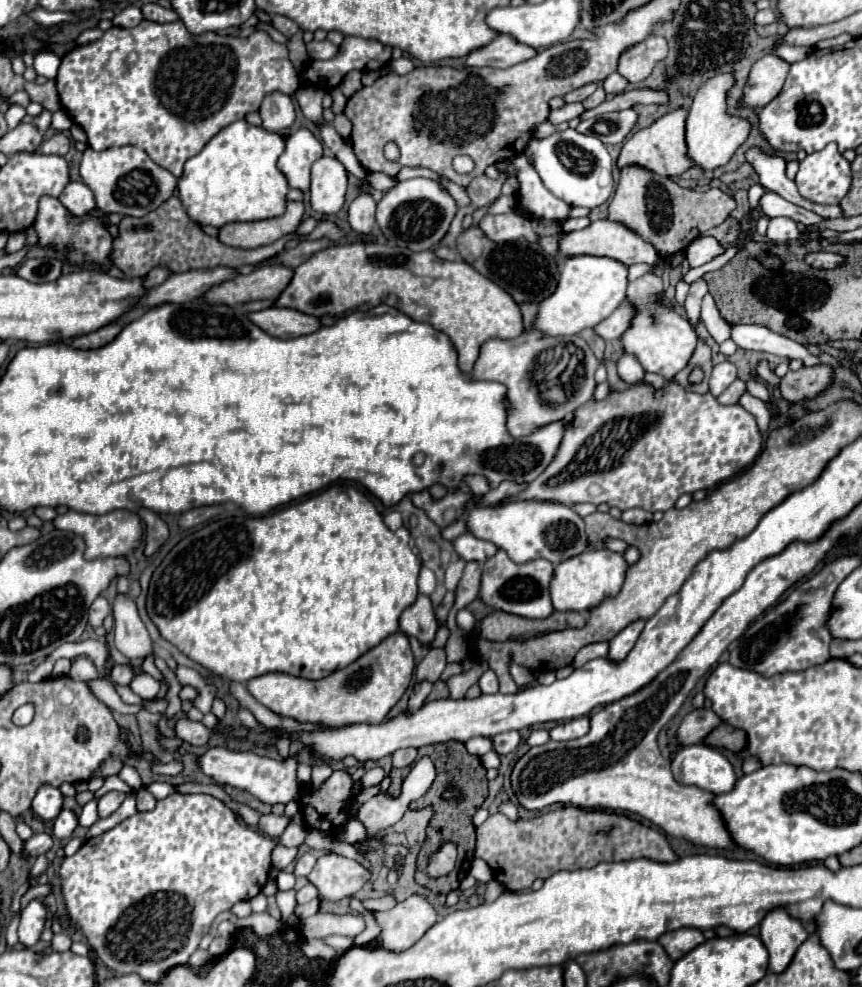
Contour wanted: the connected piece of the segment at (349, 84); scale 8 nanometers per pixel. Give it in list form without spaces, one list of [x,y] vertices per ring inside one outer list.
[[[352,71],[352,73],[348,73],[348,75],[344,77],[342,85],[340,85],[342,93],[346,93],[348,97],[350,97],[352,93],[356,93],[356,91],[362,87],[362,83],[360,83],[360,75],[362,75],[362,73],[358,73],[358,71]]]

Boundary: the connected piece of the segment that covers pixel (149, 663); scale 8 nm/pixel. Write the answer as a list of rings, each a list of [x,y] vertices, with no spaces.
[[[154,655],[148,656],[146,659],[144,659],[141,668],[146,674],[151,675],[152,677],[156,678],[157,680],[164,681],[166,685],[168,685],[167,680],[162,675],[162,673],[157,669],[157,667],[154,665]]]

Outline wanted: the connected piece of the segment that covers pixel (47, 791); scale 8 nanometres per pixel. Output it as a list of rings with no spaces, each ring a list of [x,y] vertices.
[[[42,785],[38,787],[38,793],[32,801],[32,809],[42,817],[42,819],[56,819],[58,813],[62,811],[62,793],[56,787]]]

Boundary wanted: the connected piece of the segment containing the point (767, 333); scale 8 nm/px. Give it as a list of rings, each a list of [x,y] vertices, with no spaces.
[[[742,323],[732,325],[730,337],[742,349],[774,353],[774,355],[782,355],[788,359],[802,359],[806,367],[820,363],[820,359],[814,357],[812,353],[808,353],[804,345],[800,345],[788,337],[782,337],[782,335],[762,327],[762,325],[742,325]]]

